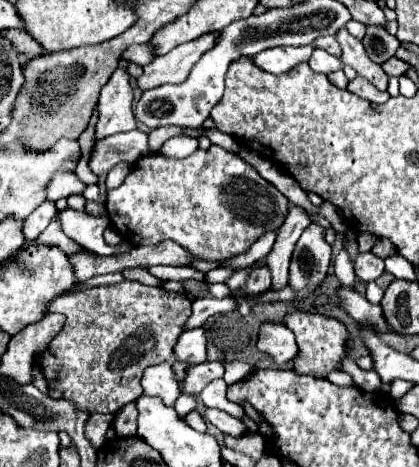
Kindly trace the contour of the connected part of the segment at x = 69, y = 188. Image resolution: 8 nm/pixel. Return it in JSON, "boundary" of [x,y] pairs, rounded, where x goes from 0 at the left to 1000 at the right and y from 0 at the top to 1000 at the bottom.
{"boundary":[[[138,368],[124,390],[115,394],[115,428],[138,428],[138,424],[153,424],[153,420],[167,420],[167,415],[186,415],[200,407],[200,394],[186,385],[181,373],[153,373],[153,368]]]}

